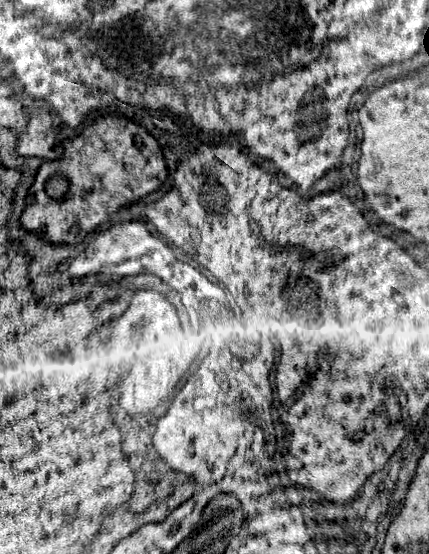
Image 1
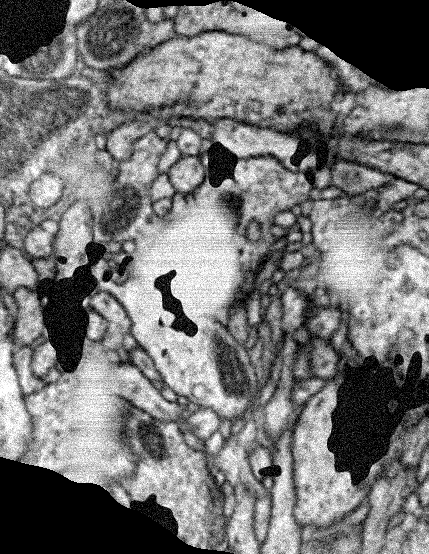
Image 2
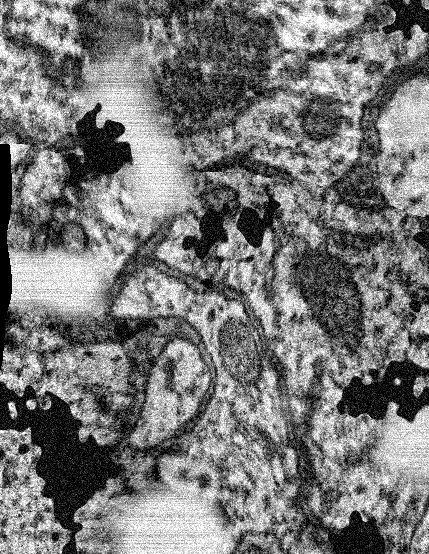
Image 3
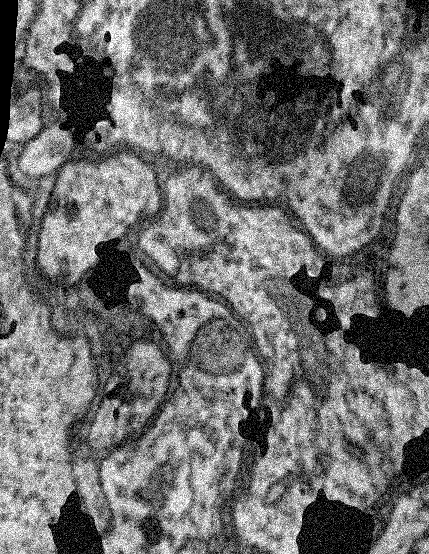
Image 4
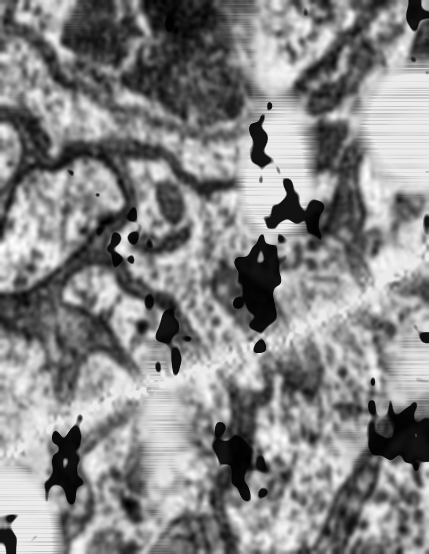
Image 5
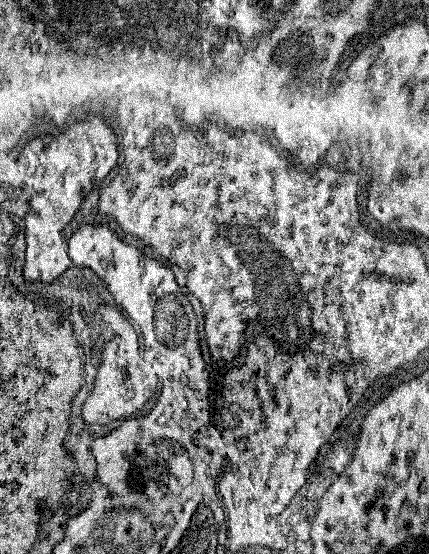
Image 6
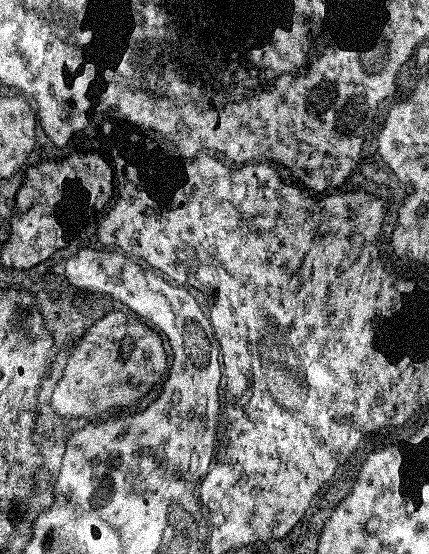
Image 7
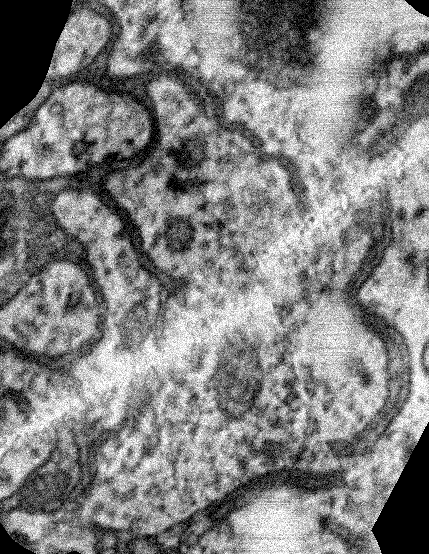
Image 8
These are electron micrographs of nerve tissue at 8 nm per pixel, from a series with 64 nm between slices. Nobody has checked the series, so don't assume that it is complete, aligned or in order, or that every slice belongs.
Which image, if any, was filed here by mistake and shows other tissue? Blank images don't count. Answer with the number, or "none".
2

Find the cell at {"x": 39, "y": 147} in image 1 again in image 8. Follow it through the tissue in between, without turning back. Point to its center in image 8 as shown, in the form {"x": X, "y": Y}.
{"x": 59, "y": 50}

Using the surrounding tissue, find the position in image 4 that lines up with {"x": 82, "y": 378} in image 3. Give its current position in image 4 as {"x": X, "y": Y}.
{"x": 61, "y": 378}

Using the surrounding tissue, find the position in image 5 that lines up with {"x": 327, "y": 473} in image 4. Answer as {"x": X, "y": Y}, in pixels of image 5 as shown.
{"x": 323, "y": 446}

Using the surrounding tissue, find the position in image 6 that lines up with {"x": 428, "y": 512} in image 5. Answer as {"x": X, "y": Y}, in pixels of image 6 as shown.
{"x": 407, "y": 496}

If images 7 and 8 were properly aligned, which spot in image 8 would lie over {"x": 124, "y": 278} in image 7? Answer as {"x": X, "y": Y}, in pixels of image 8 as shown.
{"x": 105, "y": 240}

